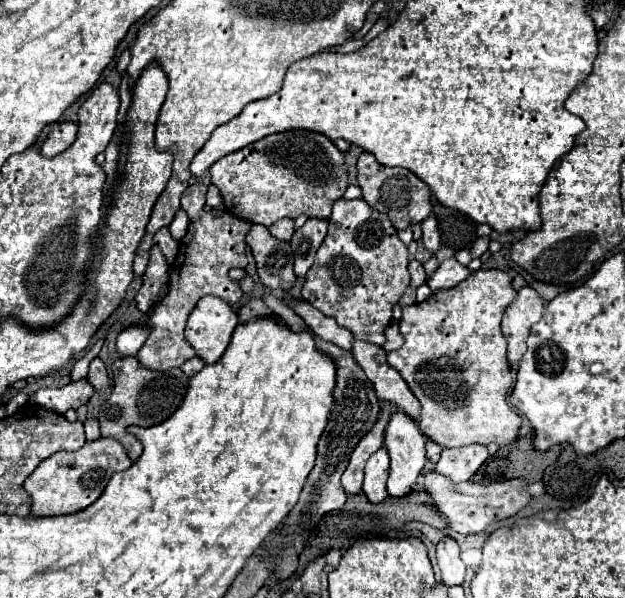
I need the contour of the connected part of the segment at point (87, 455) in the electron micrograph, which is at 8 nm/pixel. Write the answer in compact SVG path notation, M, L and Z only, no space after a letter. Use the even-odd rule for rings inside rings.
M98 438L86 442L76 452L56 452L54 456L42 460L38 468L26 478L24 488L32 496L32 514L34 516L62 516L74 514L90 504L94 504L114 472L126 470L132 466L124 446L114 438Z

